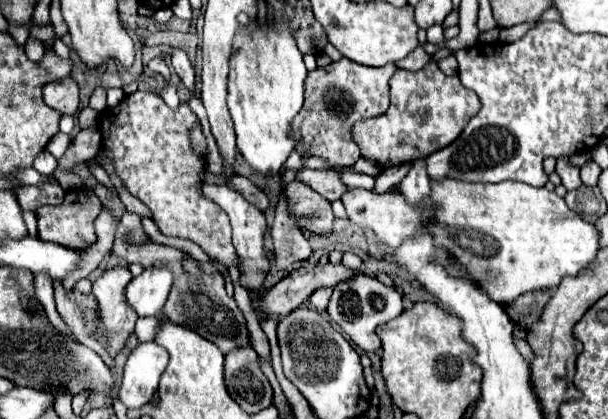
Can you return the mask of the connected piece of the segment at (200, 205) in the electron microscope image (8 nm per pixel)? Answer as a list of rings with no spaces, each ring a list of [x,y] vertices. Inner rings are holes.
[[[137,90],[135,94],[125,96],[117,106],[105,108],[99,114],[97,124],[103,136],[101,152],[111,160],[123,186],[151,208],[161,234],[187,238],[227,266],[231,262],[239,264],[231,244],[227,214],[199,194],[205,162],[191,150],[189,128],[195,122],[197,116],[187,102],[181,102],[177,110],[171,110],[157,94]]]

